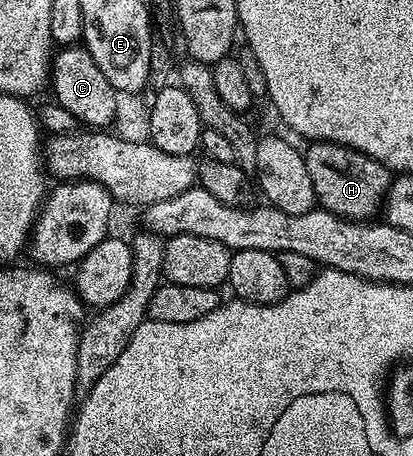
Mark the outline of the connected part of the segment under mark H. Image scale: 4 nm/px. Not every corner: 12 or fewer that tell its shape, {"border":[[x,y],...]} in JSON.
{"border":[[311,141],[303,151],[315,202],[371,221],[393,173],[352,147]]}

